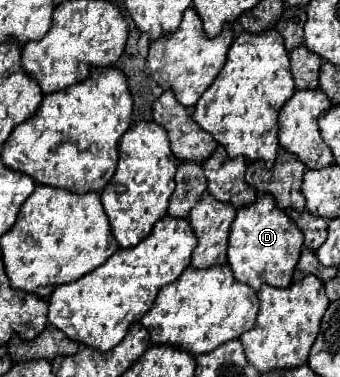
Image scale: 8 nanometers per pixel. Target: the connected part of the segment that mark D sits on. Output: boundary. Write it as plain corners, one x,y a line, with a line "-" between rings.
262,193
254,203
240,207
236,213
228,239
228,265
232,267
234,277
238,277
240,283
248,283
254,291
258,291
262,283
286,287
292,281
302,245
304,237
298,225
278,209
270,193

